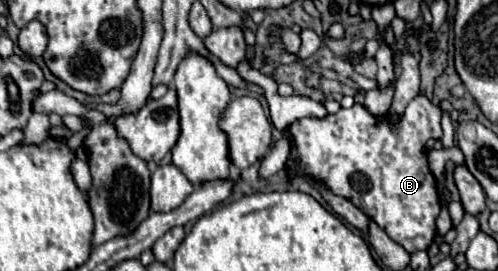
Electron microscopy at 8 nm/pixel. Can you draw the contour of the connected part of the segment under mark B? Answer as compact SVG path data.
M419 94L407 104L403 116L397 122L391 122L389 116L373 116L361 104L341 108L337 114L327 114L325 118L299 118L289 126L289 138L293 146L285 168L289 172L289 178L305 176L311 182L323 182L325 188L331 190L335 196L351 200L409 254L417 250L427 250L435 238L435 218L439 214L441 202L435 176L427 166L425 144L431 138L443 136L441 114L443 112L439 106L435 106L427 96Z

